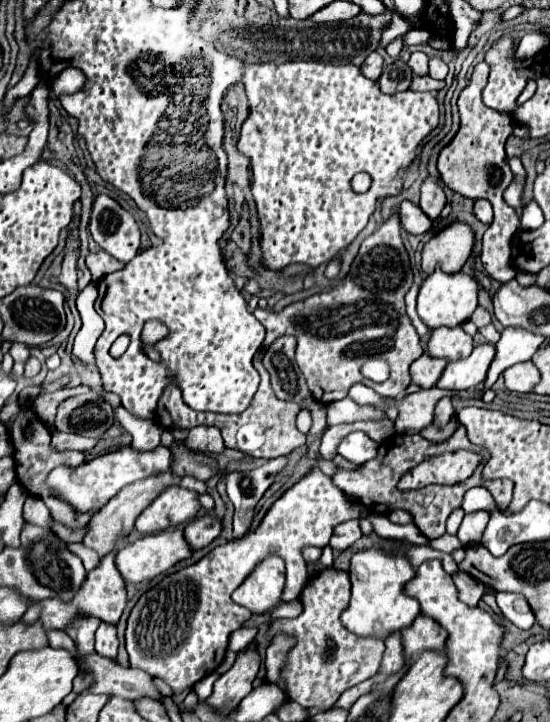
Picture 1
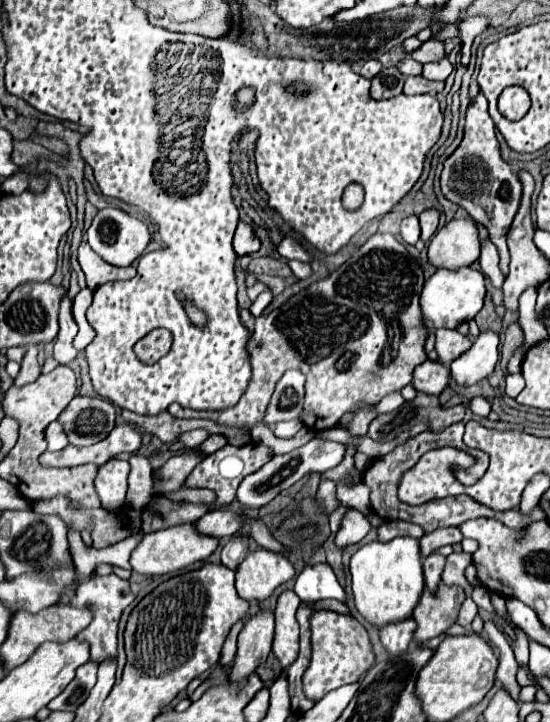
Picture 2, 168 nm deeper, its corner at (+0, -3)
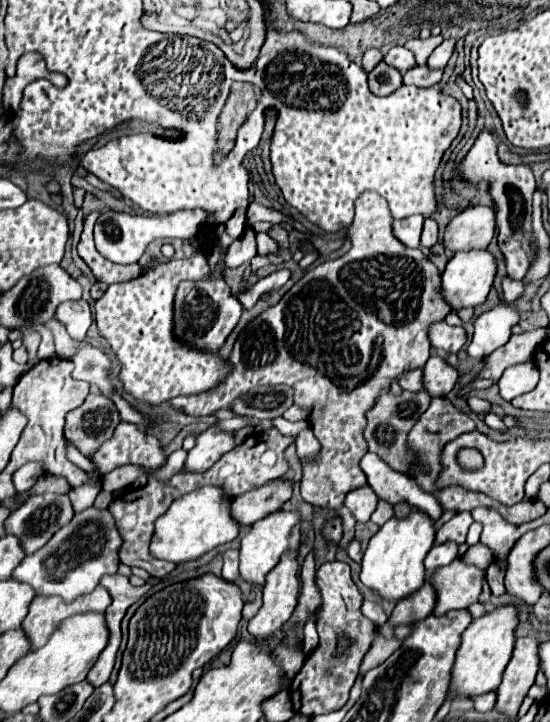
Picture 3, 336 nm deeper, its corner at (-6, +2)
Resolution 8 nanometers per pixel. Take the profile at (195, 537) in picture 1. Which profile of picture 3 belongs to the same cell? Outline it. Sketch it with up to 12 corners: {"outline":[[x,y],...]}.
{"outline":[[272,480],[234,498],[230,514],[242,528],[280,510],[290,482]]}

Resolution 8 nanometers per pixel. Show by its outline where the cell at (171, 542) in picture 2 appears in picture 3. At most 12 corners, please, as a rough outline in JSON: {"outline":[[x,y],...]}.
{"outline":[[204,486],[156,520],[150,554],[174,564],[234,540],[224,492]]}

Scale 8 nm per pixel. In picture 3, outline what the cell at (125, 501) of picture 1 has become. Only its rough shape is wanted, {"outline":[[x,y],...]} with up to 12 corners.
{"outline":[[208,428],[188,452],[186,468],[206,472],[234,448],[232,432]]}

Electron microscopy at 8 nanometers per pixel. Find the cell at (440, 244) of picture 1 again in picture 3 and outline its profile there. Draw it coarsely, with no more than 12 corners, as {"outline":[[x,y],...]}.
{"outline":[[470,206],[444,230],[448,250],[486,250],[494,210]]}

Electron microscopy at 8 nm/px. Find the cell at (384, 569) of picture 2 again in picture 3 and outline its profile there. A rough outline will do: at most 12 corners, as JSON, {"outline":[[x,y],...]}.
{"outline":[[390,518],[368,542],[360,580],[386,602],[426,582],[432,520]]}

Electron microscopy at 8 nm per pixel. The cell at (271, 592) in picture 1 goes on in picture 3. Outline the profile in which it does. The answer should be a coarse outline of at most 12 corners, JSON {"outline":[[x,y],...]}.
{"outline":[[278,510],[242,538],[240,576],[264,586],[300,546],[300,514]]}

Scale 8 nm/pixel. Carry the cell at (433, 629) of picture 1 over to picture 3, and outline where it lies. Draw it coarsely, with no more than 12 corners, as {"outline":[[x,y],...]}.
{"outline":[[460,558],[430,576],[434,616],[478,602],[484,570]]}

